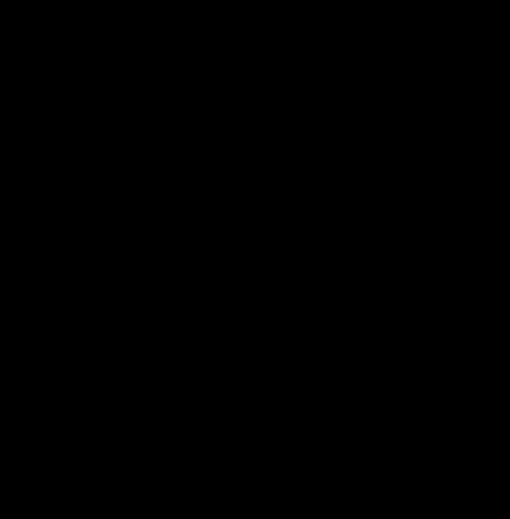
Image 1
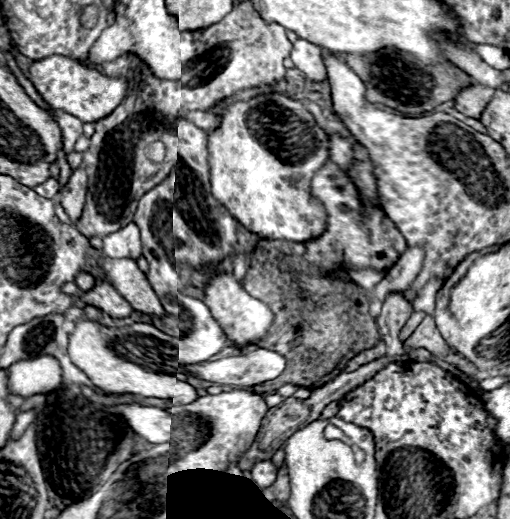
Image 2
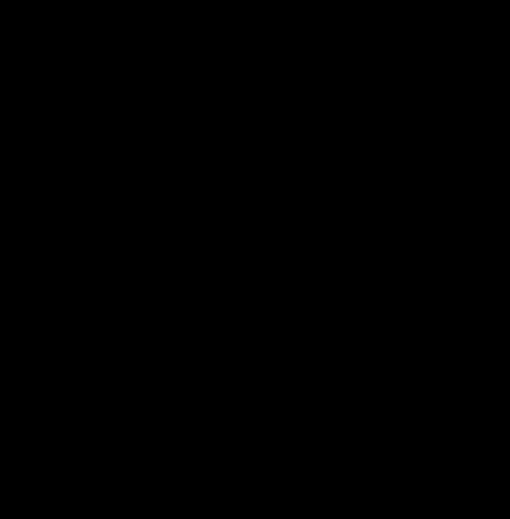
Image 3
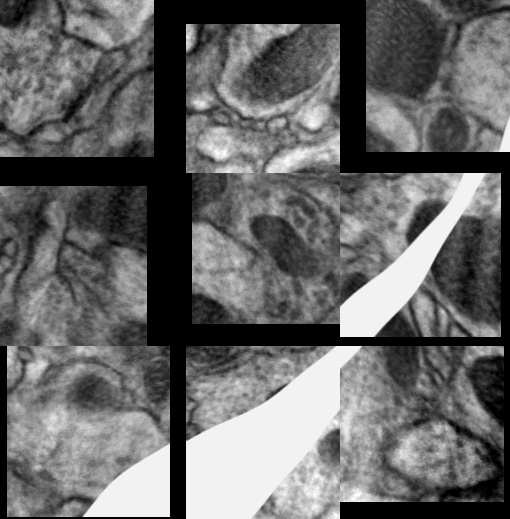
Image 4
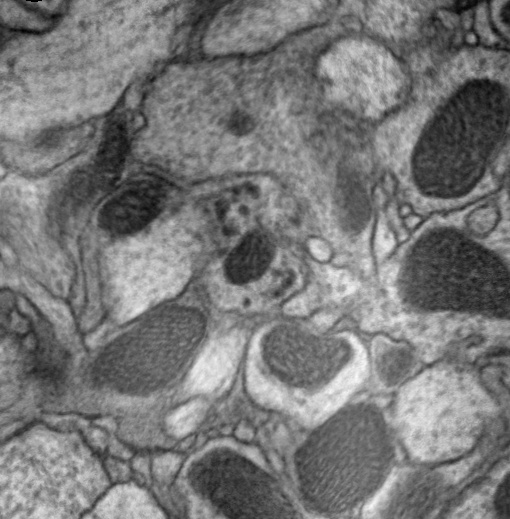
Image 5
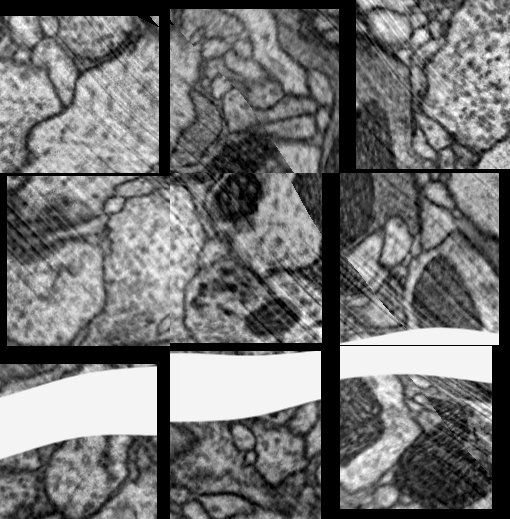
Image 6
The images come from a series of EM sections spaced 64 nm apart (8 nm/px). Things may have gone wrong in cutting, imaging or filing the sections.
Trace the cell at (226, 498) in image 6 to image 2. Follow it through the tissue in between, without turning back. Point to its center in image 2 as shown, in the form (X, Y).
(74, 195)

